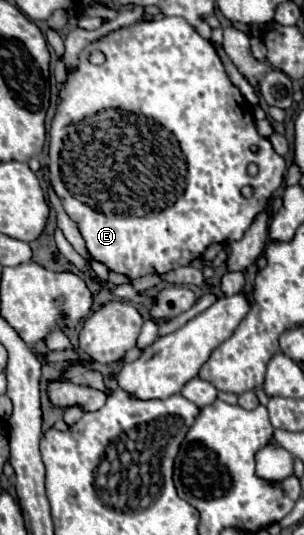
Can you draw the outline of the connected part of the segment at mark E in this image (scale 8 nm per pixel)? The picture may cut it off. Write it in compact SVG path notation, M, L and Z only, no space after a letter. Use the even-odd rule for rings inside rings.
M164 17L158 21L140 21L140 23L134 23L130 27L122 27L118 31L90 43L80 53L78 69L66 77L66 83L64 83L64 89L60 91L60 97L62 97L62 101L60 101L58 111L54 115L52 129L50 129L50 143L48 143L52 187L54 187L56 195L60 197L64 211L70 215L70 219L74 219L78 223L78 229L86 241L86 249L88 249L90 257L98 263L104 263L110 271L126 275L128 279L138 279L138 277L152 275L152 273L164 275L172 269L190 265L212 243L232 243L232 241L242 239L246 229L250 227L252 219L262 209L266 209L268 199L284 181L284 173L286 173L284 159L274 153L268 139L258 135L250 107L248 107L246 99L242 97L242 93L232 85L230 77L226 75L224 65L222 65L220 57L216 55L216 49L210 45L208 39L200 37L196 33L196 29L186 19ZM94 51L100 51L106 57L106 61L102 65L90 63L90 55ZM250 145L256 145L258 151L252 153ZM248 163L256 163L260 167L258 177L250 177L246 173ZM246 185L250 185L254 189L252 197L248 197L248 199L242 195L242 187L246 187Z

